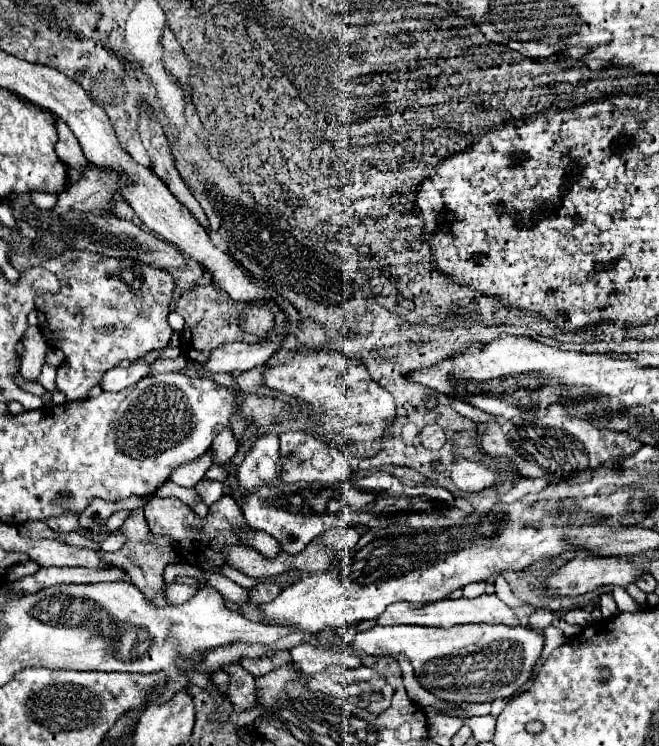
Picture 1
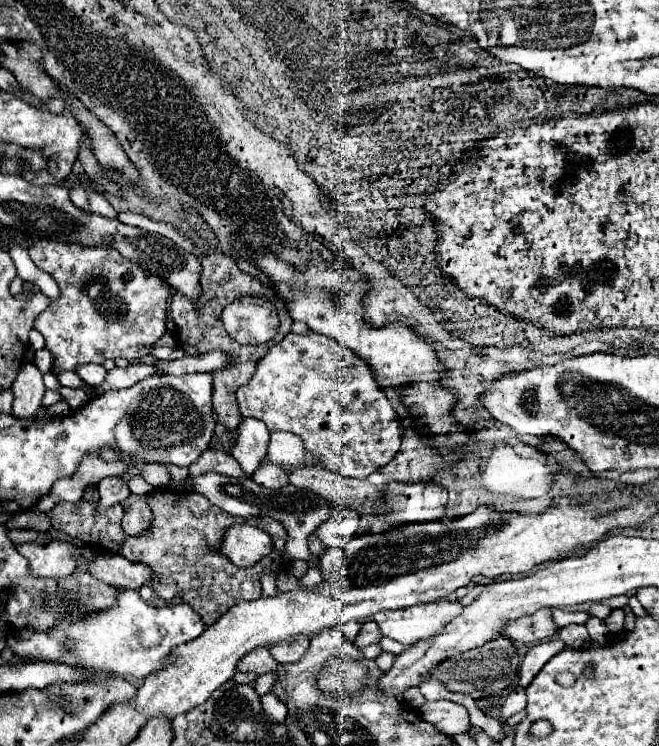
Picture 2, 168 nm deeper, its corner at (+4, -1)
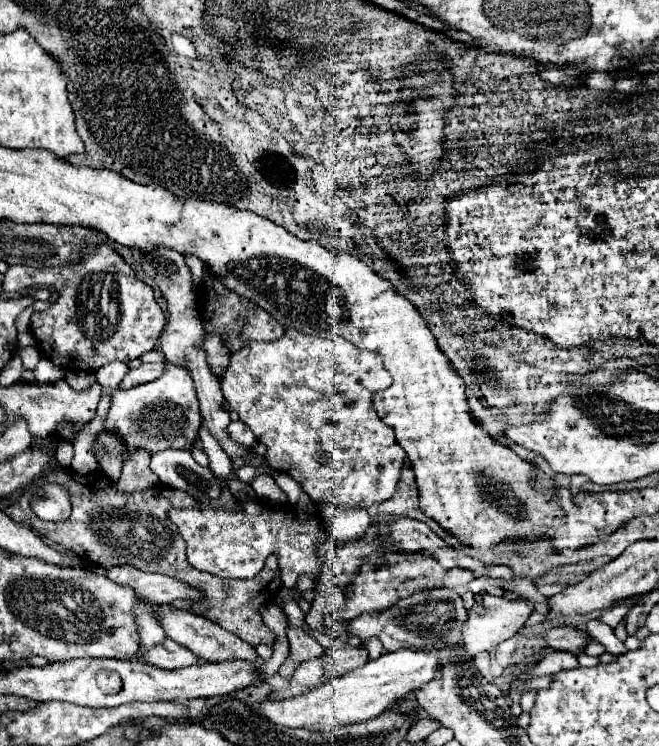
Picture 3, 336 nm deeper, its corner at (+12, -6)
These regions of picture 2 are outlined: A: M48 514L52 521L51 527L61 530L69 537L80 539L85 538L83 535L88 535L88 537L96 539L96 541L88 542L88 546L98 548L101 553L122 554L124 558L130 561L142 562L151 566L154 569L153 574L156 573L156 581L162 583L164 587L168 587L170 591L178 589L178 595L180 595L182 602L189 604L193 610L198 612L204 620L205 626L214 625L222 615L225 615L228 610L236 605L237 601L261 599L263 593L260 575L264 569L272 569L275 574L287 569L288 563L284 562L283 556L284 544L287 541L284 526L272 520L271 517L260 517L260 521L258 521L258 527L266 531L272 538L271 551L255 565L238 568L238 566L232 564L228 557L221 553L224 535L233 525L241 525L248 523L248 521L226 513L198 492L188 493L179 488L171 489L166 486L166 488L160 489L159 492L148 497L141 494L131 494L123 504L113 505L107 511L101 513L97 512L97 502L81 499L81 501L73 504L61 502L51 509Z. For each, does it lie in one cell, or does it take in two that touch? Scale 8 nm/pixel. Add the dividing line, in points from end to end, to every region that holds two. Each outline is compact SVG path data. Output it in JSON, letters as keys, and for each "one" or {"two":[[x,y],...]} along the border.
{"A":{"two":[[148,497],[151,526],[139,536],[130,536],[122,530],[123,504]]}}

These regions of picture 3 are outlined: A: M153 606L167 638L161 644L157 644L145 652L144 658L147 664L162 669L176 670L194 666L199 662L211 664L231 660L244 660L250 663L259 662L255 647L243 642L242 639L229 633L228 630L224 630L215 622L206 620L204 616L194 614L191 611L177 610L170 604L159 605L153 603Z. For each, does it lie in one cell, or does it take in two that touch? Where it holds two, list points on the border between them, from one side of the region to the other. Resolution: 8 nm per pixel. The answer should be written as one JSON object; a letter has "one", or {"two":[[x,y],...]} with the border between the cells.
{"A":{"two":[[167,637],[187,647],[200,661]]}}

